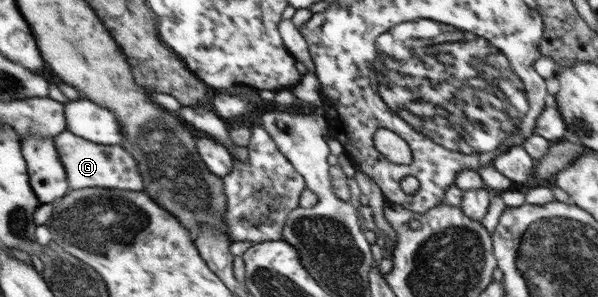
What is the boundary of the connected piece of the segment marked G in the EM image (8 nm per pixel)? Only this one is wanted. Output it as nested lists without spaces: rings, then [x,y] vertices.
[[[68,130],[61,132],[53,139],[59,160],[65,168],[69,191],[83,188],[117,189],[129,192],[141,192],[143,190],[145,182],[139,173],[137,162],[120,144],[113,146],[95,144]]]

